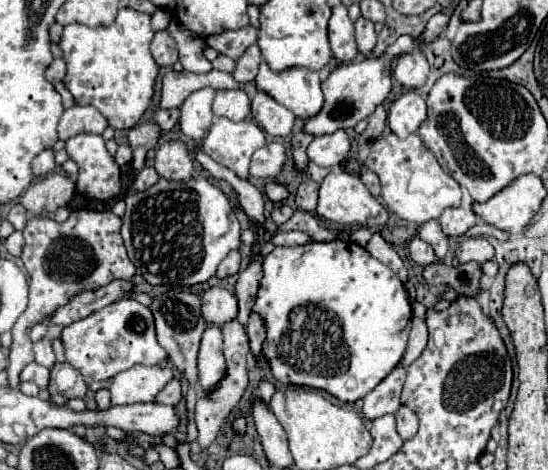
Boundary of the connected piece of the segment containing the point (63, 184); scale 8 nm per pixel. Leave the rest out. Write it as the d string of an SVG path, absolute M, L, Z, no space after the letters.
M54 171L42 179L36 179L20 197L22 207L36 217L52 215L58 207L68 205L76 191L76 181L72 181L66 173Z

